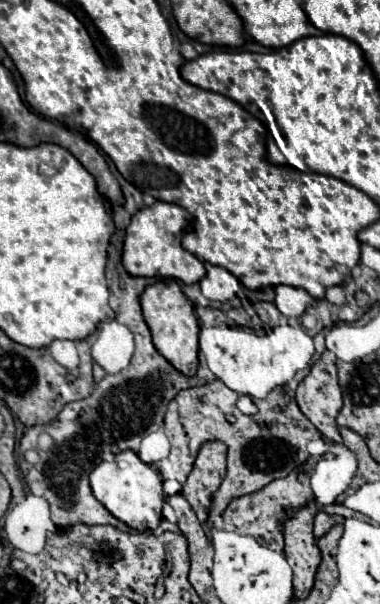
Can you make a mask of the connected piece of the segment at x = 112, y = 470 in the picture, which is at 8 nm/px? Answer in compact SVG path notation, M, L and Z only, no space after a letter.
M125 450L115 454L113 462L101 462L91 472L91 490L95 498L121 522L125 522L129 528L145 532L155 530L161 522L161 508L165 504L165 494L161 486L161 474L139 460L139 456L133 450Z

